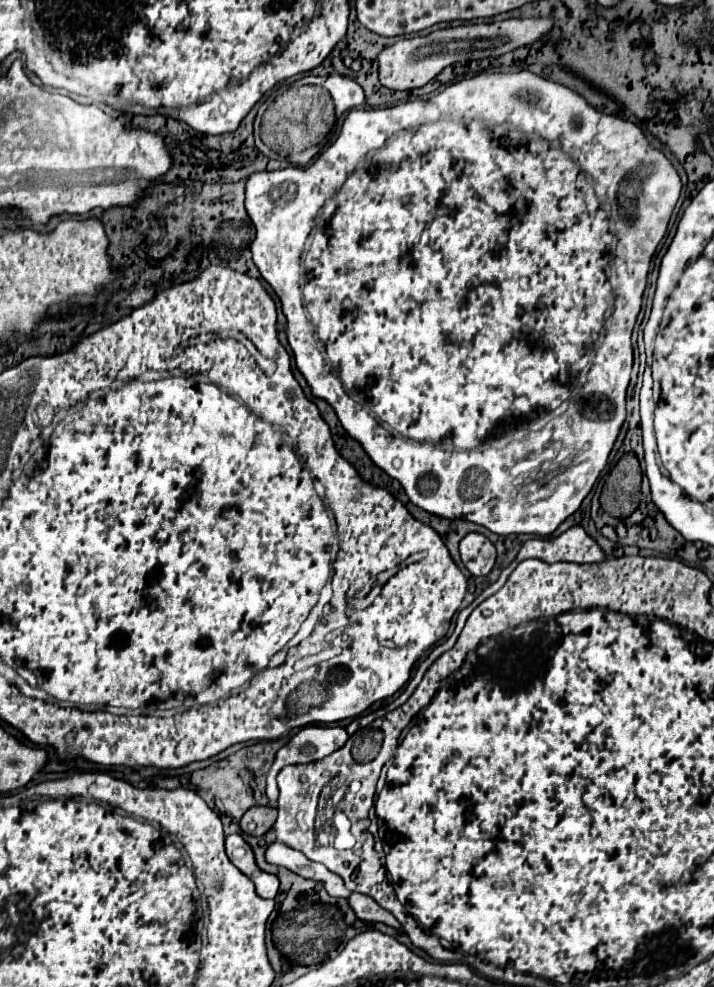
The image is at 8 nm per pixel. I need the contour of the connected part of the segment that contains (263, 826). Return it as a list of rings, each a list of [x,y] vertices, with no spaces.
[[[250,807],[244,817],[240,819],[240,827],[244,833],[262,837],[266,831],[272,829],[276,821],[276,809],[274,807]]]

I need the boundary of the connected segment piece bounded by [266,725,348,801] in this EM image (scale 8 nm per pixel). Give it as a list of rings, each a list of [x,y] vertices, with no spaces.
[[[308,725],[300,729],[278,753],[270,767],[270,773],[266,777],[268,787],[266,795],[270,801],[278,799],[278,787],[276,787],[276,775],[286,765],[300,765],[300,763],[312,763],[320,757],[326,757],[348,741],[348,733],[344,727],[328,727],[328,725]]]

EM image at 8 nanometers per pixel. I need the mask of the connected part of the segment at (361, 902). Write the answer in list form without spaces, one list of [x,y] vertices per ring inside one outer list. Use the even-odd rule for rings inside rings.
[[[352,893],[348,897],[348,903],[354,909],[358,919],[372,921],[372,923],[384,923],[384,925],[390,925],[394,929],[400,929],[400,923],[396,921],[396,917],[392,913],[388,913],[386,909],[382,909],[372,897],[362,895],[362,893]]]

